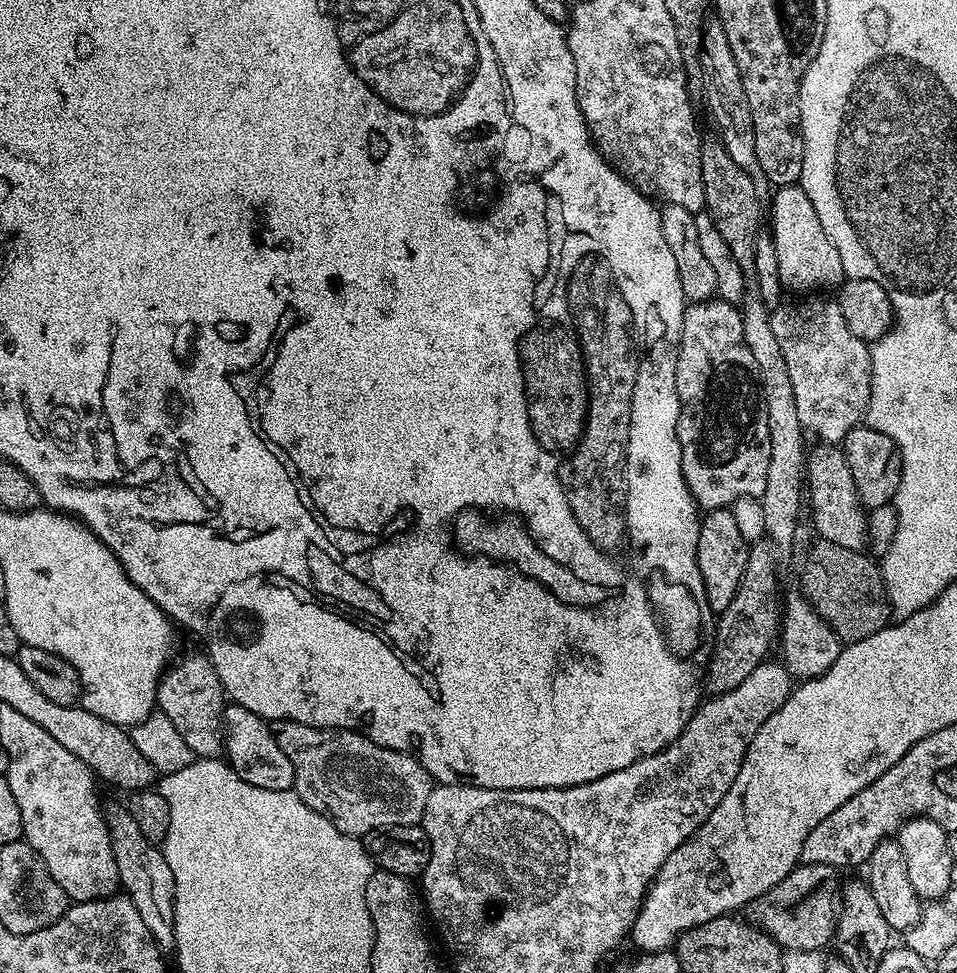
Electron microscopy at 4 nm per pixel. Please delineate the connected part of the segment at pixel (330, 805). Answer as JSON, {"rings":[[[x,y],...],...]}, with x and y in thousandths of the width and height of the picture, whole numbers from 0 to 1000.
{"rings":[[[290,740],[286,751],[295,775],[307,787],[309,817],[324,832],[342,839],[353,853],[380,861],[383,855],[396,856],[442,844],[445,820],[449,820],[454,803],[429,773],[400,769],[366,748],[329,748]]]}

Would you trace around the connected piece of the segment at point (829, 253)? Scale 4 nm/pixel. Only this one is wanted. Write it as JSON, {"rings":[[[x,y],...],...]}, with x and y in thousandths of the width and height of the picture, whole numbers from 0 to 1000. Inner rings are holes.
{"rings":[[[815,191],[810,197],[806,202],[808,206],[805,242],[809,257],[813,261],[816,297],[844,300],[840,302],[865,302],[877,297],[884,287],[880,277],[880,265],[876,265],[871,249],[867,249],[863,236],[859,236],[859,228],[855,225],[855,216],[851,216],[851,208],[842,203],[835,191]]]}

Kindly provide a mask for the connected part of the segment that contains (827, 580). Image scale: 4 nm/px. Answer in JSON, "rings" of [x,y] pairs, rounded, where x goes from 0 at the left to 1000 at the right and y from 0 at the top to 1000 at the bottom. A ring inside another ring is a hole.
{"rings":[[[859,554],[852,558],[840,576],[834,603],[854,631],[882,660],[909,656],[909,652],[928,644],[933,627],[928,619],[921,581],[906,566],[884,565],[884,561],[871,561],[871,557]]]}

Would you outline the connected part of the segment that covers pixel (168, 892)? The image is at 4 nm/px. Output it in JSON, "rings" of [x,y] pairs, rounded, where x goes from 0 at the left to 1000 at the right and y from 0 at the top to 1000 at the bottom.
{"rings":[[[129,825],[112,827],[109,843],[113,846],[115,869],[119,874],[119,886],[123,890],[125,913],[140,927],[153,956],[163,966],[168,976],[176,976],[180,969],[185,969],[182,960],[182,897],[173,886],[170,875],[148,858],[140,841],[136,841]]]}

